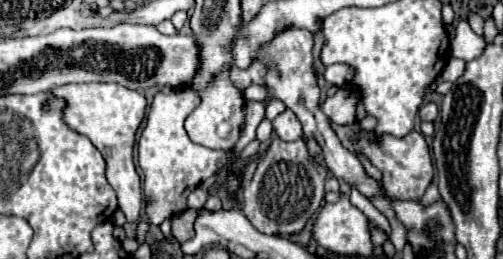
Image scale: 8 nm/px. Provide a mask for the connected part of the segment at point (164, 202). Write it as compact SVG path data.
M164 88L154 96L148 122L138 144L138 164L144 172L146 214L152 224L162 224L164 218L186 210L186 196L208 176L216 172L224 152L194 144L184 132L184 118L196 108L198 96L192 88Z

